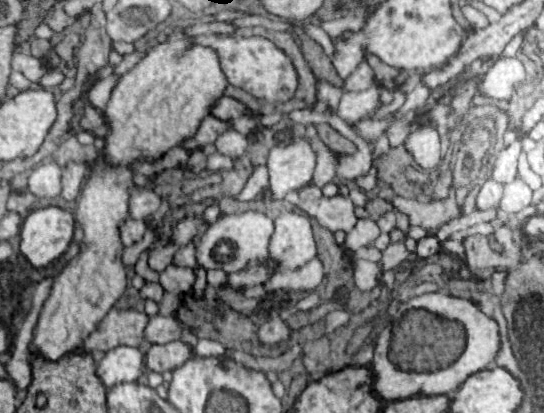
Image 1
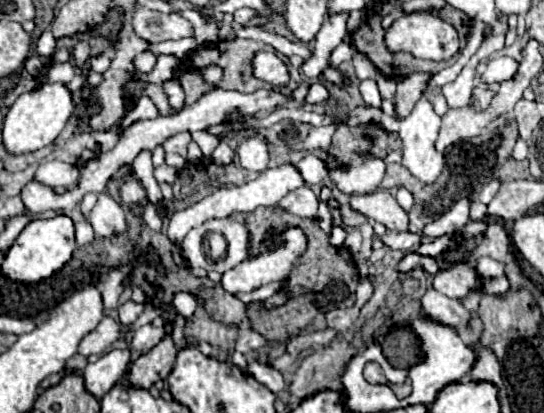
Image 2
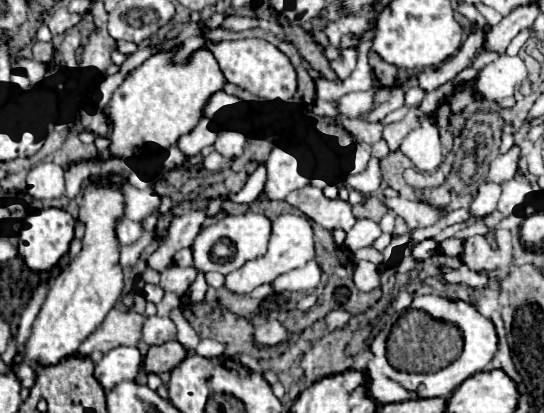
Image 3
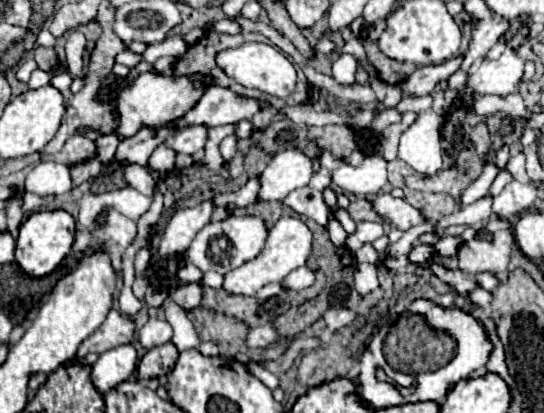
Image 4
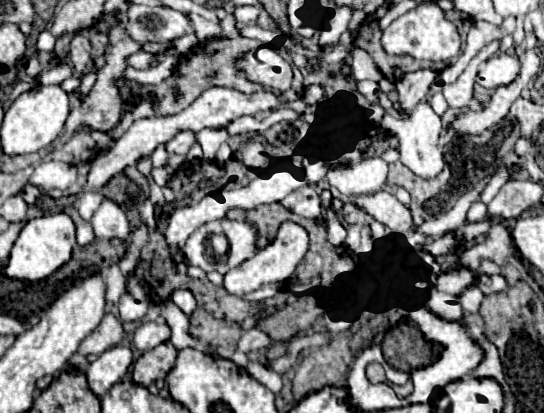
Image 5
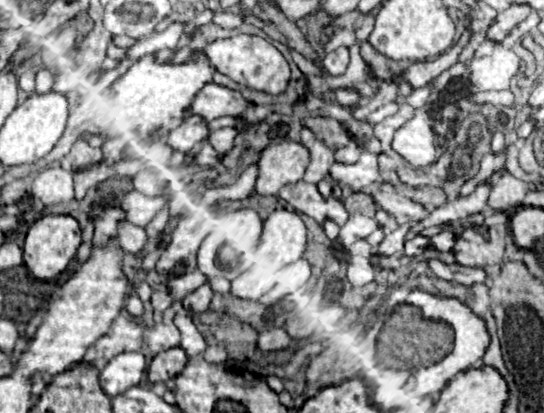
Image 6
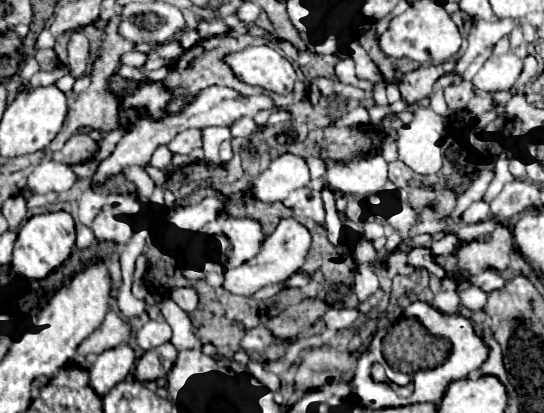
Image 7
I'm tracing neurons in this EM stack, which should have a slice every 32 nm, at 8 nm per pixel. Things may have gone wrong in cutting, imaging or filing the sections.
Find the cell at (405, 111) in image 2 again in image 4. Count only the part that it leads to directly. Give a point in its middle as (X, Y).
(421, 83)

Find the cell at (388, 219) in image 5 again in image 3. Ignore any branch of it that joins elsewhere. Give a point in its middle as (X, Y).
(416, 215)

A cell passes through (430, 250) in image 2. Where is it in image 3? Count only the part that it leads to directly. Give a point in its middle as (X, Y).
(453, 248)

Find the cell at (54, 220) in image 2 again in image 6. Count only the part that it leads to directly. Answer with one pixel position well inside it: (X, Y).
(50, 245)

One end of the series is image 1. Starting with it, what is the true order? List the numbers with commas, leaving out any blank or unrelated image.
1, 3, 6, 4, 7, 5, 2

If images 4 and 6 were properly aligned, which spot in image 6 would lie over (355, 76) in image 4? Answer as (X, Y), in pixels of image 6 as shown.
(349, 70)

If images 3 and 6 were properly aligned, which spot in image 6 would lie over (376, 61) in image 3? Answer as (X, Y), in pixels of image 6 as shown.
(370, 55)

